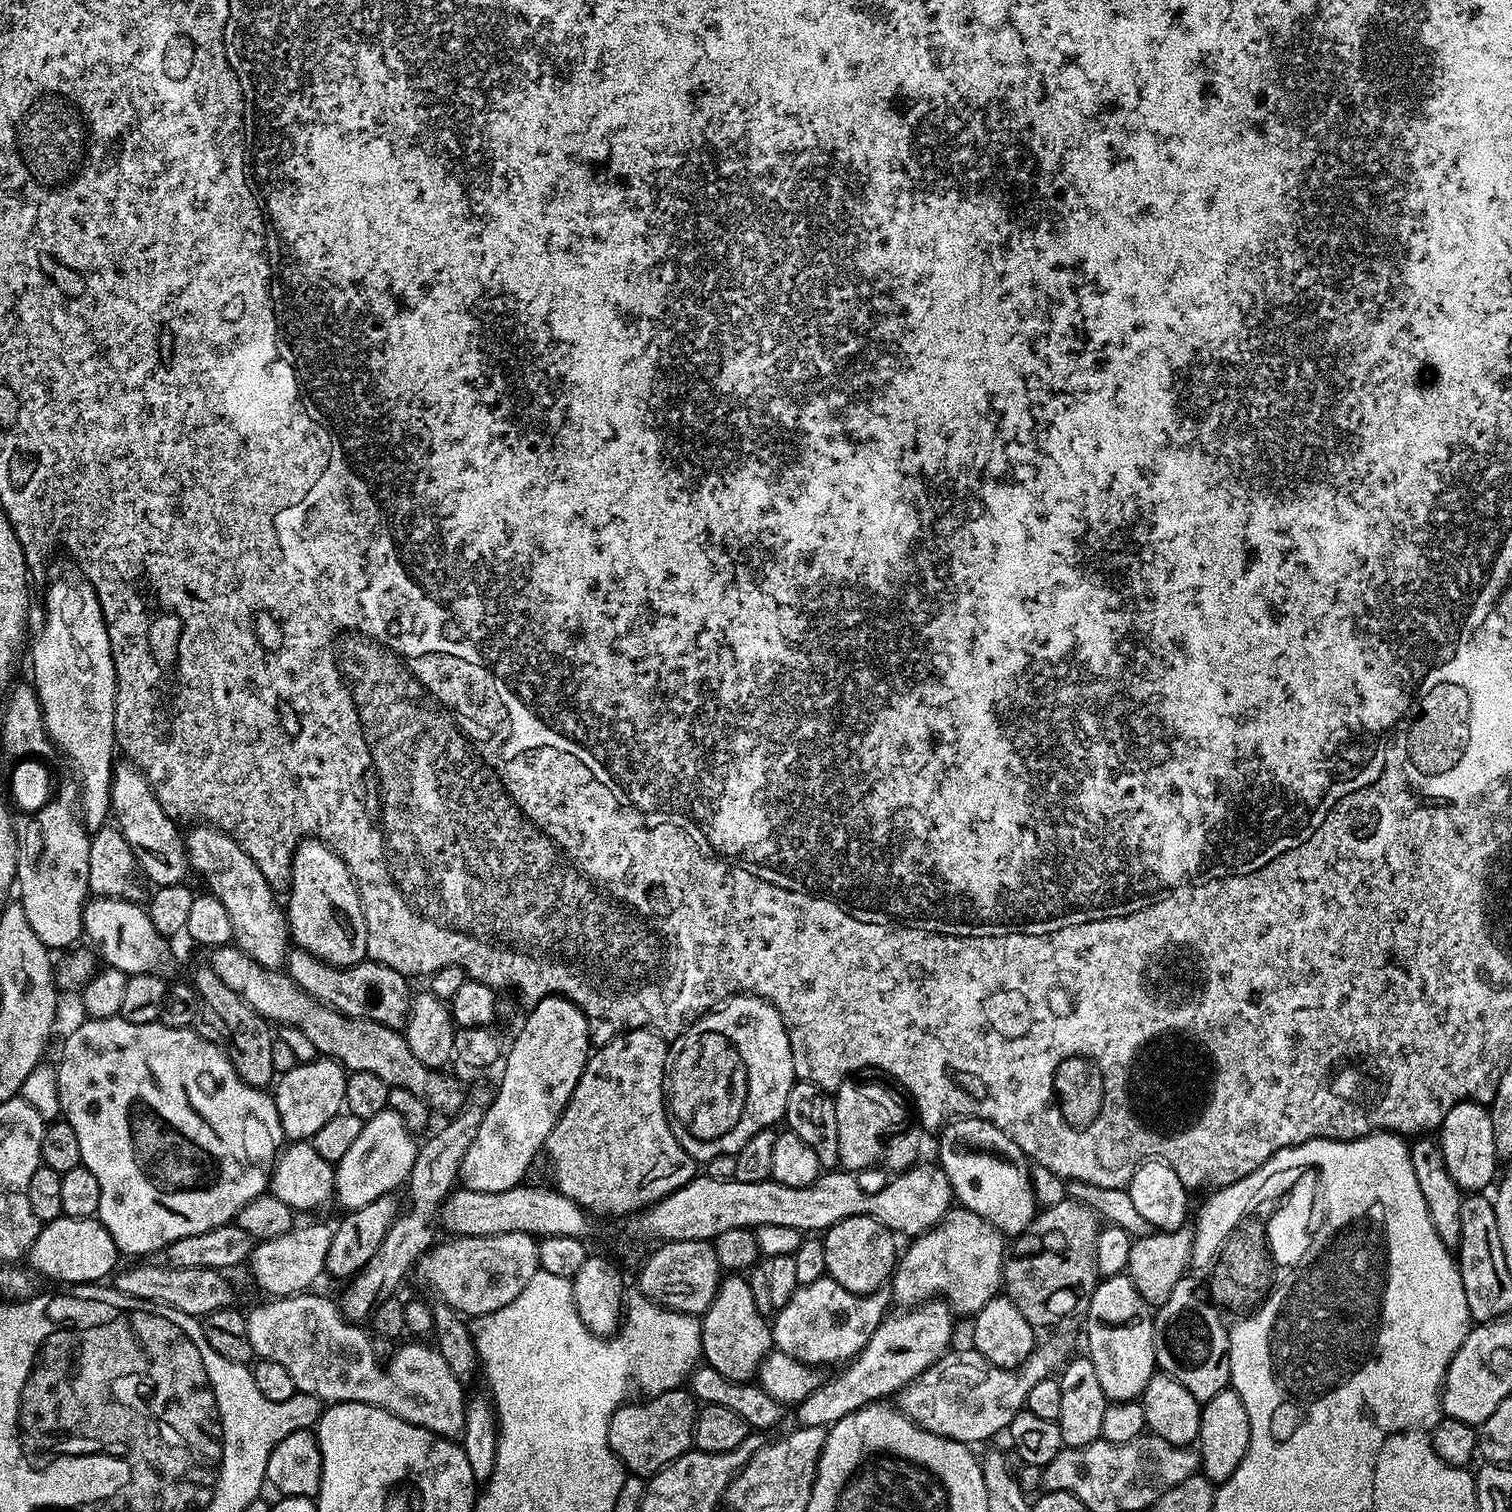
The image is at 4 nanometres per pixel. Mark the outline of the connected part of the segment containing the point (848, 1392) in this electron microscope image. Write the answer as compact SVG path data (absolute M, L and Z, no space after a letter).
M939 1298L919 1306L909 1307L907 1310L900 1310L897 1316L895 1314L885 1316L878 1330L874 1330L870 1342L866 1342L866 1346L859 1352L856 1359L842 1370L845 1372L840 1373L833 1380L828 1381L827 1379L802 1404L795 1405L794 1412L796 1412L797 1420L795 1423L802 1428L810 1426L828 1428L842 1418L846 1418L846 1414L865 1408L867 1404L883 1401L891 1392L892 1395L899 1393L901 1388L907 1386L914 1378L918 1378L927 1368L934 1366L934 1362L941 1360L945 1352L949 1351L951 1344L948 1343L952 1340L952 1319L954 1319L952 1309Z

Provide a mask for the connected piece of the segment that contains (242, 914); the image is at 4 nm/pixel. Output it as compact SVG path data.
M192 826L184 836L184 848L188 851L188 862L193 873L200 872L208 883L207 891L222 906L230 917L230 930L235 947L241 948L264 968L277 970L285 967L290 951L290 933L287 911L276 901L277 893L266 882L258 862L242 850L237 840L221 832L215 826Z

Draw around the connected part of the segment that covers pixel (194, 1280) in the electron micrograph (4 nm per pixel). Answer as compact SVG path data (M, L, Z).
M138 1262L134 1268L121 1267L111 1277L111 1287L130 1298L170 1306L187 1316L202 1318L219 1308L227 1308L233 1303L232 1288L223 1271L214 1268L173 1268L171 1266Z

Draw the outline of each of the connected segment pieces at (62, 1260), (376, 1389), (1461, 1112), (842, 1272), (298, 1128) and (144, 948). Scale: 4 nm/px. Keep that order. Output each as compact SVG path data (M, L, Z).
M65 1215L47 1221L34 1238L32 1249L26 1253L27 1263L37 1276L45 1281L61 1280L64 1286L91 1284L111 1277L118 1268L116 1259L114 1238L110 1238L99 1219L79 1220Z
M309 1290L294 1296L268 1298L265 1299L265 1304L260 1304L253 1312L247 1313L250 1346L254 1346L259 1359L279 1362L289 1372L290 1378L294 1378L297 1392L317 1396L321 1402L331 1402L336 1406L384 1408L390 1414L422 1426L437 1436L456 1438L463 1433L465 1385L456 1377L454 1370L446 1366L446 1358L442 1358L435 1347L428 1345L427 1348L424 1342L401 1343L386 1360L388 1368L383 1368L386 1366L370 1350L369 1333L360 1329L363 1327L345 1320L335 1299L327 1300L314 1293L315 1291Z
M1464 1100L1461 1104L1454 1105L1439 1126L1438 1143L1446 1162L1446 1170L1450 1170L1450 1178L1454 1178L1461 1193L1483 1193L1484 1187L1497 1179L1498 1157L1494 1150L1494 1122L1491 1111L1485 1105L1478 1104L1475 1100Z
M855 1216L838 1222L822 1236L826 1250L826 1275L838 1286L846 1286L859 1296L885 1287L891 1281L898 1263L897 1237L882 1222L872 1216Z
M327 1058L298 1062L290 1071L283 1073L275 1081L274 1099L285 1137L292 1142L311 1141L313 1134L322 1130L322 1126L326 1126L326 1122L344 1108L347 1081L344 1065Z
M92 896L84 905L83 939L93 944L91 947L95 955L107 967L116 968L127 977L153 972L156 976L171 978L176 972L176 960L168 945L171 943L158 930L154 930L147 907L135 900Z

